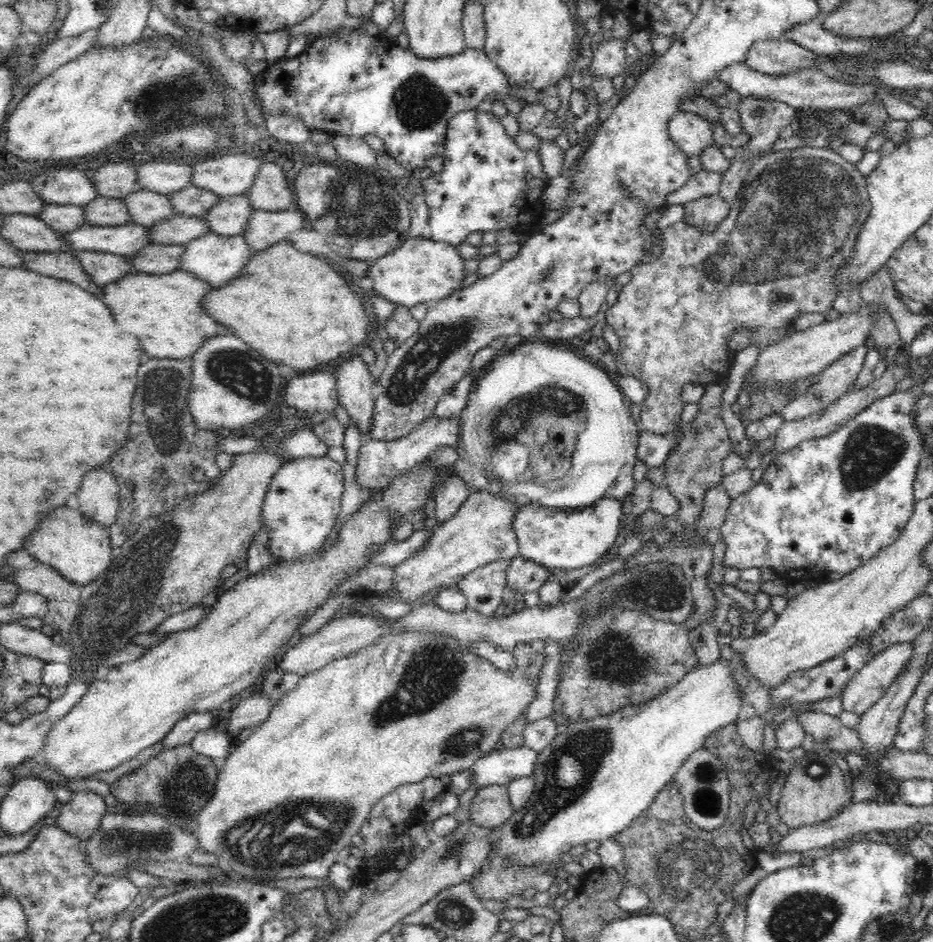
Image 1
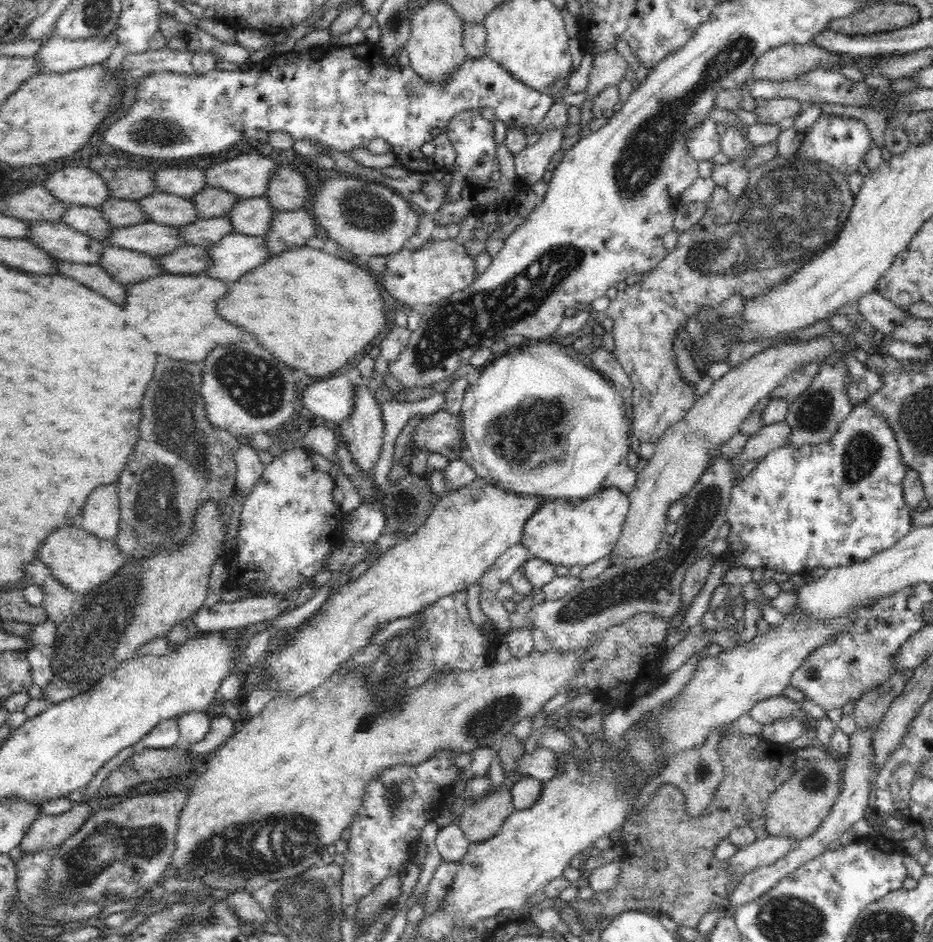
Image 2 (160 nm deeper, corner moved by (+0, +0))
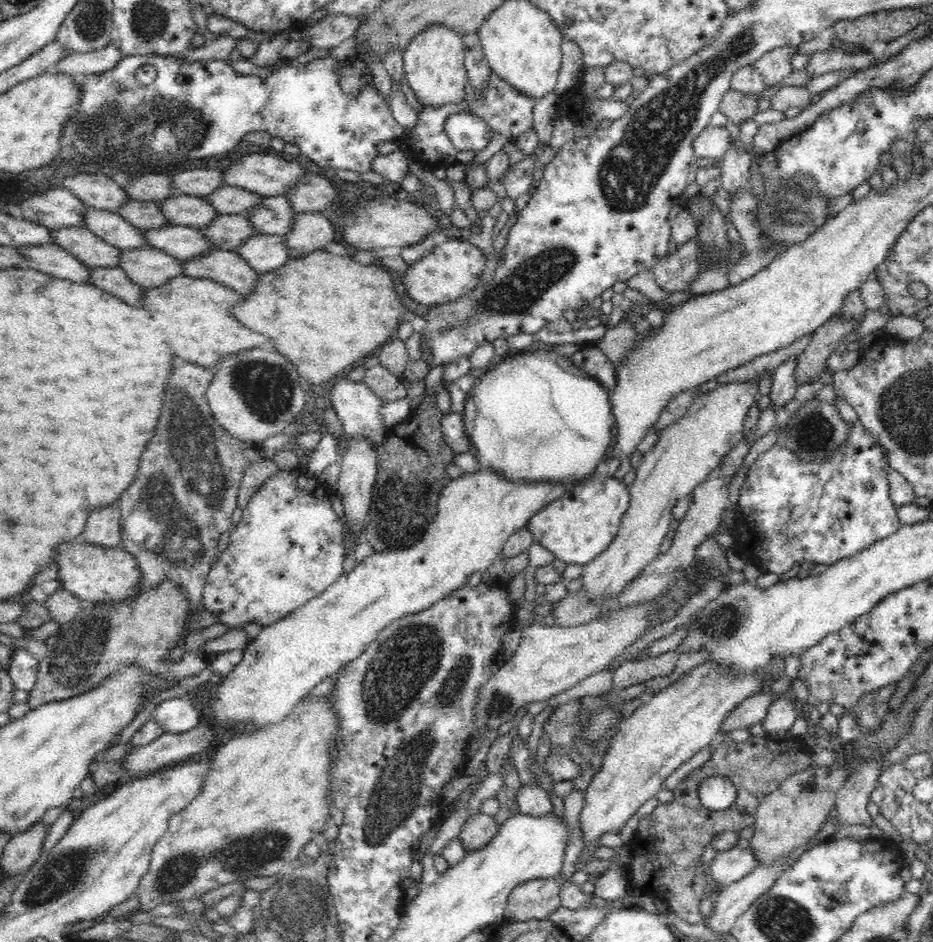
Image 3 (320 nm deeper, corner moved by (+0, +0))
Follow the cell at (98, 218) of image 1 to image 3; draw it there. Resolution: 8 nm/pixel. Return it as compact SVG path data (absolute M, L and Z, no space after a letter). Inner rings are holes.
M132 199L118 212L126 221L141 231L159 229L170 224L159 204L148 200Z

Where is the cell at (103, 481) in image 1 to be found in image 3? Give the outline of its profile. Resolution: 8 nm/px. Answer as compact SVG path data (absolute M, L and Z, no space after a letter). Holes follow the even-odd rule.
M112 504L108 508L100 508L100 510L92 512L79 539L85 544L121 548L121 516L118 504Z

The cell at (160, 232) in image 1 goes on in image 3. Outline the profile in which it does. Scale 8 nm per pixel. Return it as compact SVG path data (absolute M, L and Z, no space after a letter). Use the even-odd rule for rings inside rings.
M242 214L219 215L212 224L204 229L210 241L210 248L233 250L242 246L250 236L254 236L254 225L248 216Z

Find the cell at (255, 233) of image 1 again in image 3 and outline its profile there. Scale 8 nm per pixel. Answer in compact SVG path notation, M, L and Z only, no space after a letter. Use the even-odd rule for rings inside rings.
M298 213L292 231L286 234L286 248L292 258L324 250L336 240L336 227L322 213Z

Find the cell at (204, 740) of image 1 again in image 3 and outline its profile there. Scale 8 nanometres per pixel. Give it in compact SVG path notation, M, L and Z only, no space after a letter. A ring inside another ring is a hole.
M174 697L160 701L151 716L166 732L173 733L189 731L203 719L193 702L187 697Z

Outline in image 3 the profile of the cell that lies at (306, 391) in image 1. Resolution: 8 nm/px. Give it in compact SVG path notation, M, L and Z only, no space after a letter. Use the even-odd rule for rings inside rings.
M348 377L338 380L327 402L341 420L346 435L367 438L377 444L382 441L386 428L379 410L385 402L366 383L352 382Z

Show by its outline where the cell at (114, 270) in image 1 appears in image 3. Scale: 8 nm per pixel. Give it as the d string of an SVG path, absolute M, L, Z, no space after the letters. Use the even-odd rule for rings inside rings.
M150 246L121 251L118 265L144 290L164 286L184 273L181 260Z

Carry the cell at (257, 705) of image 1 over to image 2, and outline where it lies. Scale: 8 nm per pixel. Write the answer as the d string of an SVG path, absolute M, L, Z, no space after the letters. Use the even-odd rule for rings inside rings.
M224 714L215 716L210 721L210 728L204 736L204 740L188 744L186 749L181 748L181 750L188 750L188 753L192 755L192 759L200 756L200 754L213 752L224 745L228 741L228 737L235 733L234 725L235 721Z

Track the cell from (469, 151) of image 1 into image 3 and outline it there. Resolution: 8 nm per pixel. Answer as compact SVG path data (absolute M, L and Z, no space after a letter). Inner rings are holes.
M470 112L450 116L445 124L445 132L452 145L464 152L484 150L493 138L488 123Z

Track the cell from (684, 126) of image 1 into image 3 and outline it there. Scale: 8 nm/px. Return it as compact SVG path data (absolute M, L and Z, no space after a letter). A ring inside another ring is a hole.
M709 125L693 143L696 157L712 158L713 162L720 162L731 146L730 132L726 126Z

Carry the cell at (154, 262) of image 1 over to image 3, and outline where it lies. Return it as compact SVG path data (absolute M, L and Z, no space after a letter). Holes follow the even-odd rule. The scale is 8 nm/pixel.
M212 248L206 254L182 261L182 265L185 276L212 280L245 296L254 291L262 276L233 250Z

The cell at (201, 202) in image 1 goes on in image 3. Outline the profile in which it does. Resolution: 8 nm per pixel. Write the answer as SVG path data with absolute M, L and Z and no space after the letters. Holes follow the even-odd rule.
M222 185L218 190L206 197L209 204L219 215L242 214L248 216L250 212L262 203L263 197L248 189L234 185Z

